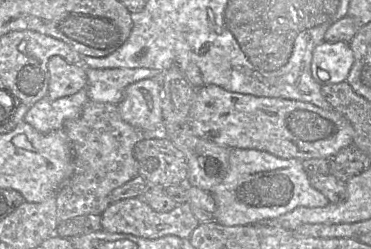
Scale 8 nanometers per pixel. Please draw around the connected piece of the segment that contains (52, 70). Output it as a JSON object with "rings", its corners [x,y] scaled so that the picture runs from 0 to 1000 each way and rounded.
{"rings":[[[148,221],[129,245],[132,337],[127,386],[137,402],[181,390],[235,341],[232,273],[221,257],[189,257]]]}

